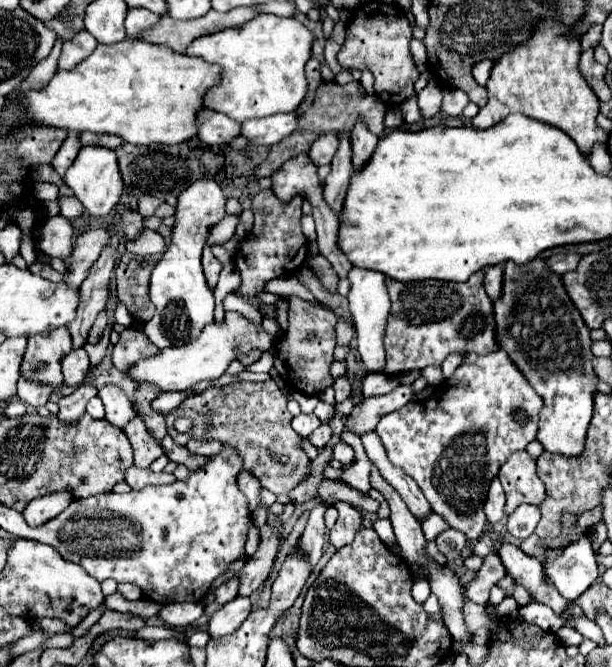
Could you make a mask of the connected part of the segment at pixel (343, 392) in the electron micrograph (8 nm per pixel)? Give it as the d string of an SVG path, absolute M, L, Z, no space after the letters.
M338 377L336 381L334 381L334 391L336 391L336 403L340 403L340 401L344 401L350 393L352 393L352 387L350 387L350 381L346 379L346 377Z

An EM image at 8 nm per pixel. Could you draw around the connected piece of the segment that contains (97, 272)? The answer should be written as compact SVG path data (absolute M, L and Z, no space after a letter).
M112 225L112 239L108 247L102 251L98 261L88 271L88 277L80 285L80 305L76 309L74 321L68 323L68 331L72 333L72 341L76 347L86 343L88 331L96 319L96 315L106 307L108 301L108 283L112 273L112 253L116 255L116 225Z

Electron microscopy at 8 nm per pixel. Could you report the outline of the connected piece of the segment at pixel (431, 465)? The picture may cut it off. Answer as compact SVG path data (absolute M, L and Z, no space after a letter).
M492 351L482 357L466 355L454 375L446 379L430 399L408 403L406 407L384 415L376 425L376 435L386 449L388 461L412 475L434 513L438 513L450 527L462 531L470 541L476 541L486 527L484 501L488 497L488 485L492 483L492 477L498 475L500 465L514 451L526 449L526 445L536 439L542 407L542 397L532 391L530 383L504 351Z

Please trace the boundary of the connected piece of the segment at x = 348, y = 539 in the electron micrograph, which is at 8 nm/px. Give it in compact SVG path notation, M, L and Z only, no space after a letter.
M336 503L336 509L338 509L340 517L338 517L336 525L330 529L328 539L336 549L340 549L340 547L352 543L352 539L356 537L356 533L362 527L364 517L360 511L356 511L354 507L350 507L346 503Z

